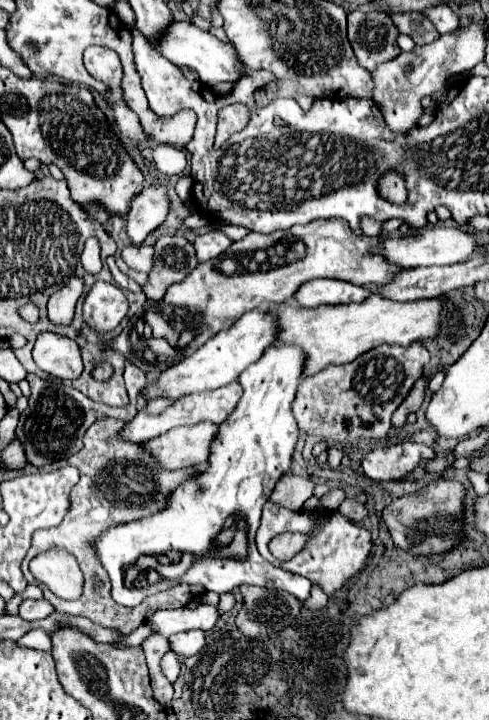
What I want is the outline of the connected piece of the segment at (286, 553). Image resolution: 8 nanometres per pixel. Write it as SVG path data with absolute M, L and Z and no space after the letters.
M285 532L285 534L279 534L279 536L275 536L275 538L271 540L269 550L271 550L271 554L273 554L277 560L283 562L283 560L291 560L291 558L305 546L305 542L307 542L307 536Z

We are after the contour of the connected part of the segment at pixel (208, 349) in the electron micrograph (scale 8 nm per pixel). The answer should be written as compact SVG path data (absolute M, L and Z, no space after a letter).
M253 310L249 314L243 314L231 328L221 330L219 334L209 338L207 344L203 344L199 350L195 350L191 356L187 356L181 362L163 370L155 382L147 384L141 390L141 394L145 396L145 400L167 398L167 400L175 402L177 398L187 396L187 394L221 388L221 386L237 380L239 374L249 364L259 360L261 354L265 352L265 348L271 346L271 342L275 338L277 338L277 322L273 322L273 318L269 318L269 314L265 310Z

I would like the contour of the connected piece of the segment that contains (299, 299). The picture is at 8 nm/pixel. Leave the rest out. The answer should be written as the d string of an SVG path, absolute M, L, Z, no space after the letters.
M313 280L305 282L295 292L295 304L303 308L317 308L317 306L335 306L335 304L351 304L363 302L369 294L361 286L353 286L341 280Z

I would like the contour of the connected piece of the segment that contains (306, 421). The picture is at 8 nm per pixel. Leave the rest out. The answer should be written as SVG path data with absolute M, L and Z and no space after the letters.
M421 342L411 346L377 346L349 364L329 366L305 378L293 402L299 430L337 446L385 438L391 428L391 414L405 400L417 378L421 378L427 364L429 352Z

